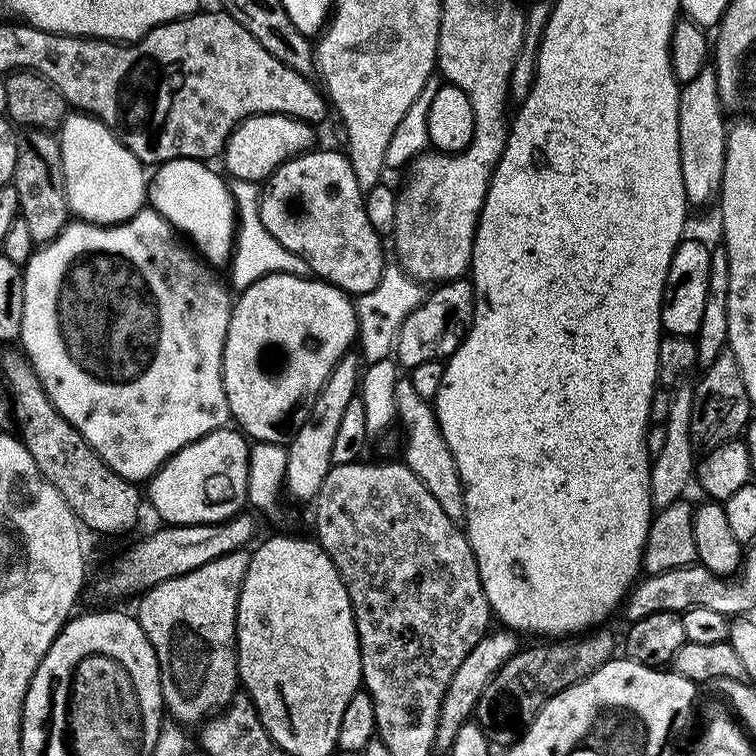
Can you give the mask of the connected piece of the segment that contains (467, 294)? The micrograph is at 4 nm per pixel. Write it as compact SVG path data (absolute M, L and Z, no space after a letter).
M471 279L449 280L433 288L436 289L433 292L431 289L424 301L408 315L406 322L402 322L396 335L394 356L401 369L410 370L431 360L447 361L458 350L472 324L476 295Z

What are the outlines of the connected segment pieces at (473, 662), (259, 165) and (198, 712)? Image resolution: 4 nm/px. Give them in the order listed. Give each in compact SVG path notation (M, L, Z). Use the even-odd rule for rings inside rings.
M492 630L489 631L488 635L483 636L478 642L478 646L474 646L474 650L470 650L470 654L466 654L462 666L458 666L458 670L454 670L454 678L450 678L450 686L442 698L442 708L438 718L438 730L436 731L437 749L451 749L454 734L458 734L460 725L467 724L473 719L478 698L482 698L482 690L486 690L486 682L490 682L490 678L494 678L498 669L510 657L515 656L520 651L522 644L521 641L516 641L519 640L517 633L511 630L499 631Z
M267 112L261 116L251 116L241 122L230 134L222 153L223 171L233 181L249 180L259 185L268 175L287 160L301 156L303 152L313 151L317 129L307 119L296 114Z
M244 550L222 554L197 569L147 589L139 597L138 619L160 667L160 693L164 699L167 715L181 726L203 725L204 721L217 715L232 703L238 692L236 670L236 615L238 594L246 578L249 553Z

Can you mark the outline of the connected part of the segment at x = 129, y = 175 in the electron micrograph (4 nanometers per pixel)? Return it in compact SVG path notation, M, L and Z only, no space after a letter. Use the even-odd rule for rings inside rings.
M69 114L65 116L64 123L58 129L58 139L62 154L62 170L66 178L66 202L69 213L77 221L103 225L120 224L145 207L145 165L140 163L139 158L117 138L108 125L87 114Z

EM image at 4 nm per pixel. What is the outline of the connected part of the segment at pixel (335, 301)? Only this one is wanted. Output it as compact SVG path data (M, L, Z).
M275 272L262 277L258 282L254 282L250 287L243 289L237 296L240 297L235 297L232 305L232 317L228 323L228 333L224 343L224 393L226 394L228 410L231 419L237 420L235 423L245 437L266 444L284 444L306 422L309 410L314 406L326 378L330 378L336 363L357 343L356 305L353 297L349 293L343 292L338 286L328 284L319 278L313 278L311 275L295 276L285 272Z

